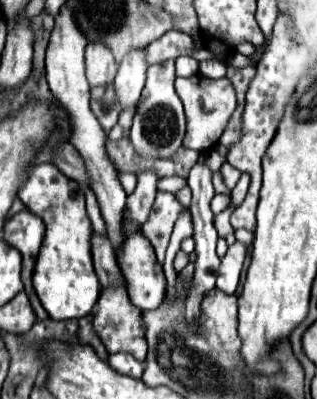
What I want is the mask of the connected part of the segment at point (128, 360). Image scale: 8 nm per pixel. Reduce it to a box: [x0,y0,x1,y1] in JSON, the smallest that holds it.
[109,352,143,378]

